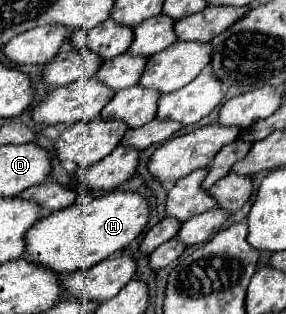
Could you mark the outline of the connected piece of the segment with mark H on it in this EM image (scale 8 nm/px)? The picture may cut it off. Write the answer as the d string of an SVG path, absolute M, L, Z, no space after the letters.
M109 193L93 201L79 201L61 211L45 215L25 233L25 255L35 265L67 275L79 269L91 269L115 251L125 249L147 225L149 207L139 193Z

